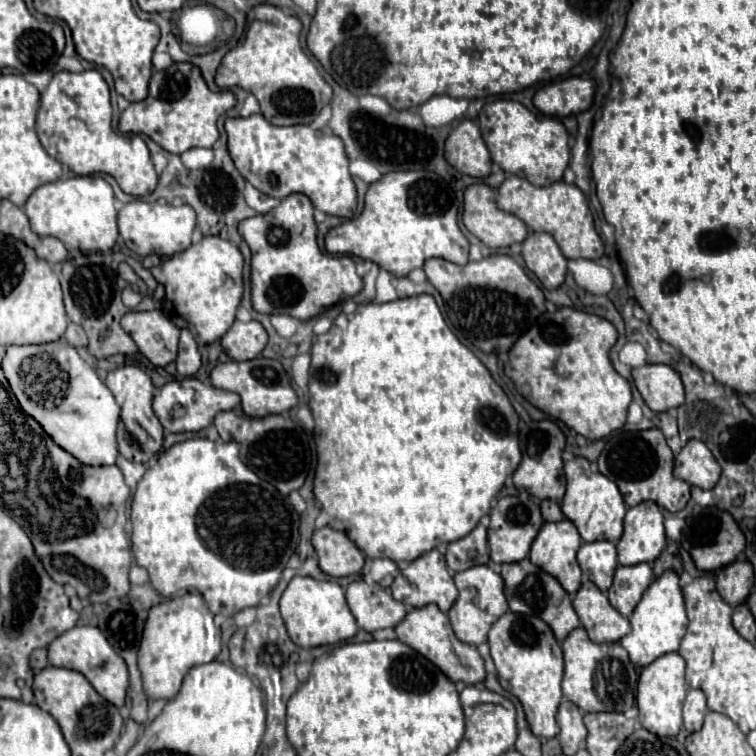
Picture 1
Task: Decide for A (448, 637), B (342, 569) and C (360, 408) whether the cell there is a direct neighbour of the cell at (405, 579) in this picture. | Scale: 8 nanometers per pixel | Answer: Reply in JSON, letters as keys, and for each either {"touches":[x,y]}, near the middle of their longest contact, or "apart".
{"A":{"touches":[427,605]},"B":"apart","C":{"touches":[420,555]}}

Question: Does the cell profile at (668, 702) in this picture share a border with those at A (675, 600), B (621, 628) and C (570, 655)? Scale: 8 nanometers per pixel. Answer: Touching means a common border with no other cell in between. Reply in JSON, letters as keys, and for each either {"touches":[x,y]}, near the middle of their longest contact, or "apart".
{"A":{"touches":[658,657]},"B":"apart","C":{"touches":[636,689]}}

